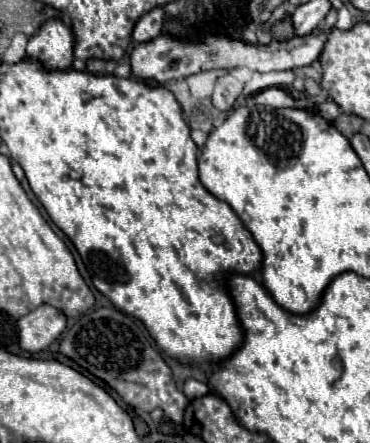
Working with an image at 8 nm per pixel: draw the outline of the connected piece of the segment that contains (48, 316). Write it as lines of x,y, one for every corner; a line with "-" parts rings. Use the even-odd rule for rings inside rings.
39,306
19,318
17,326
21,348
27,352
39,352
61,336
67,326
67,318
53,306

